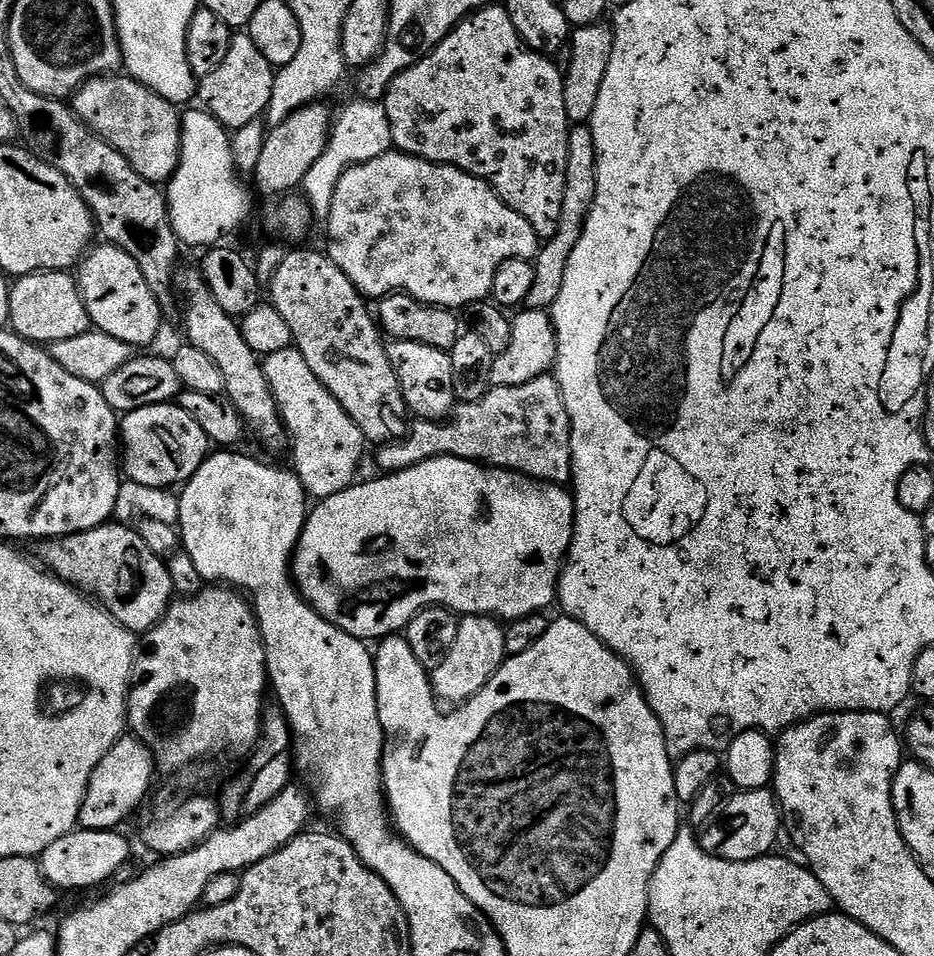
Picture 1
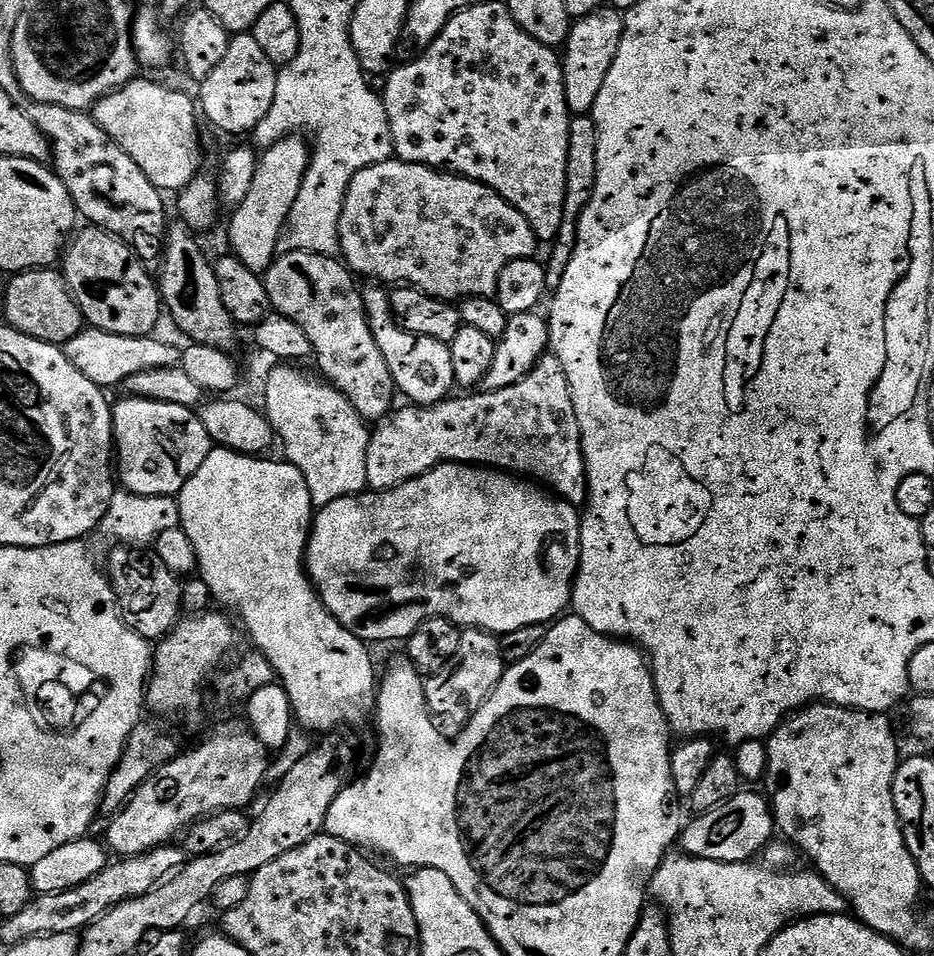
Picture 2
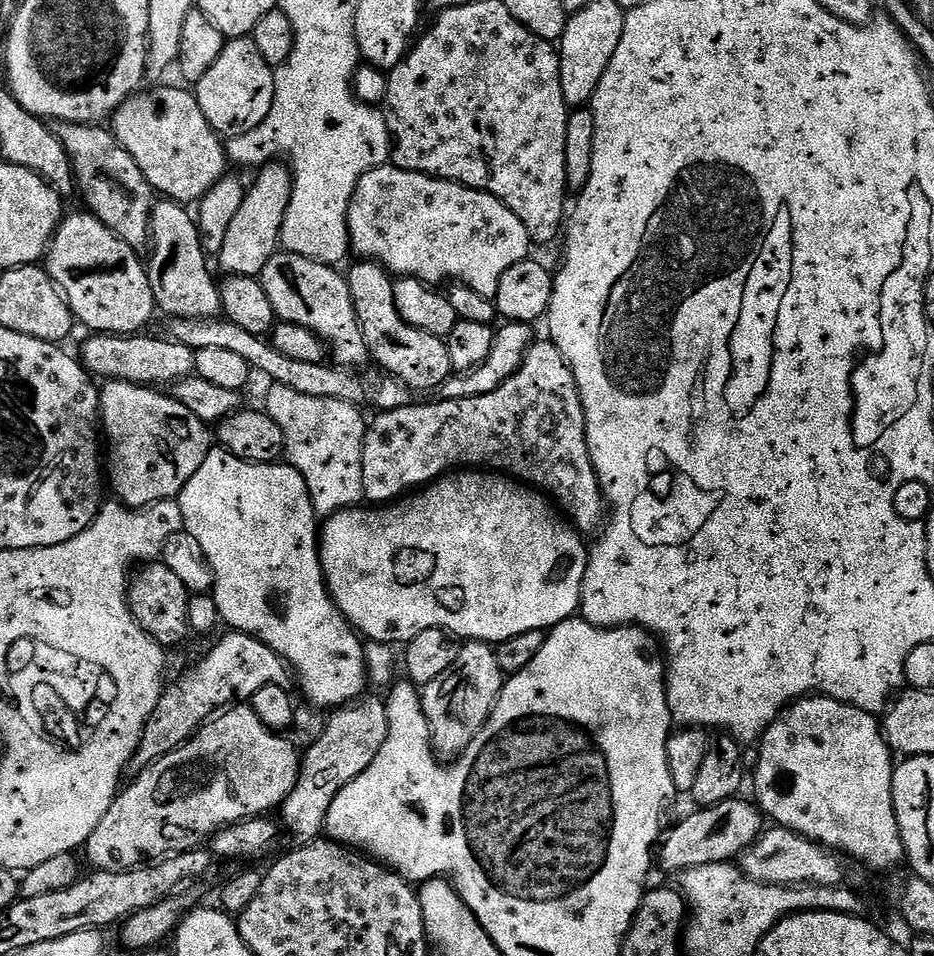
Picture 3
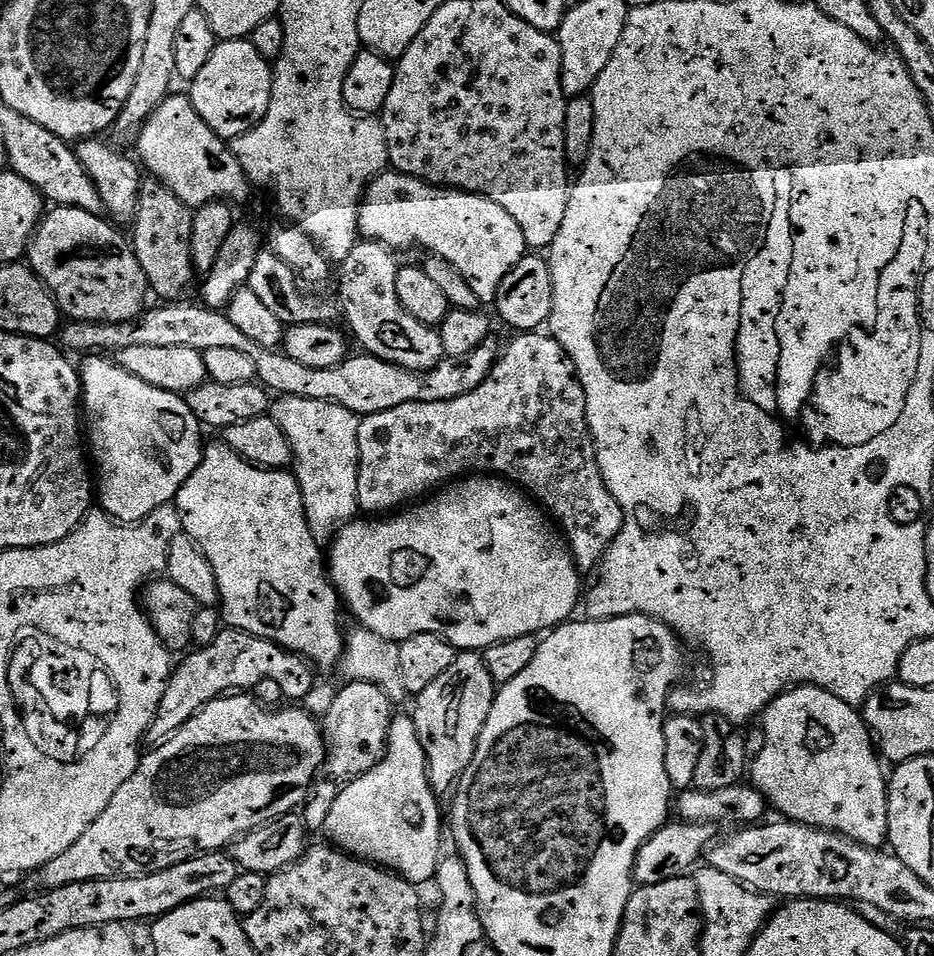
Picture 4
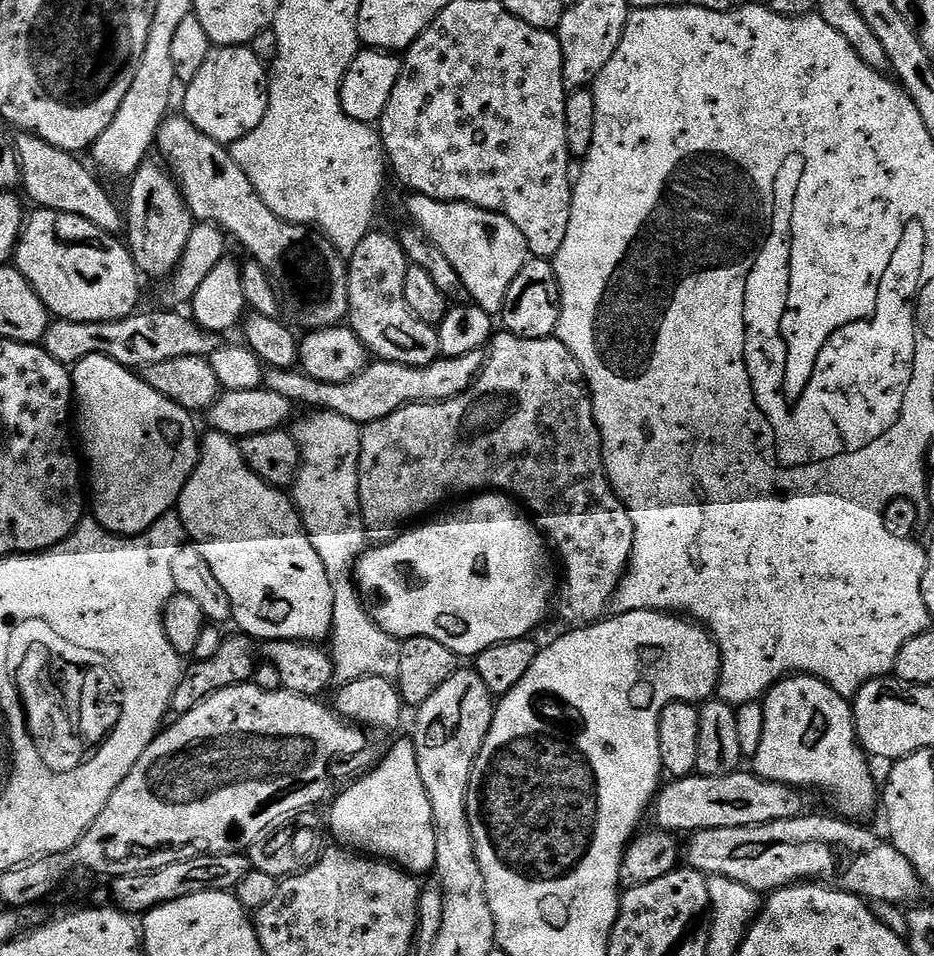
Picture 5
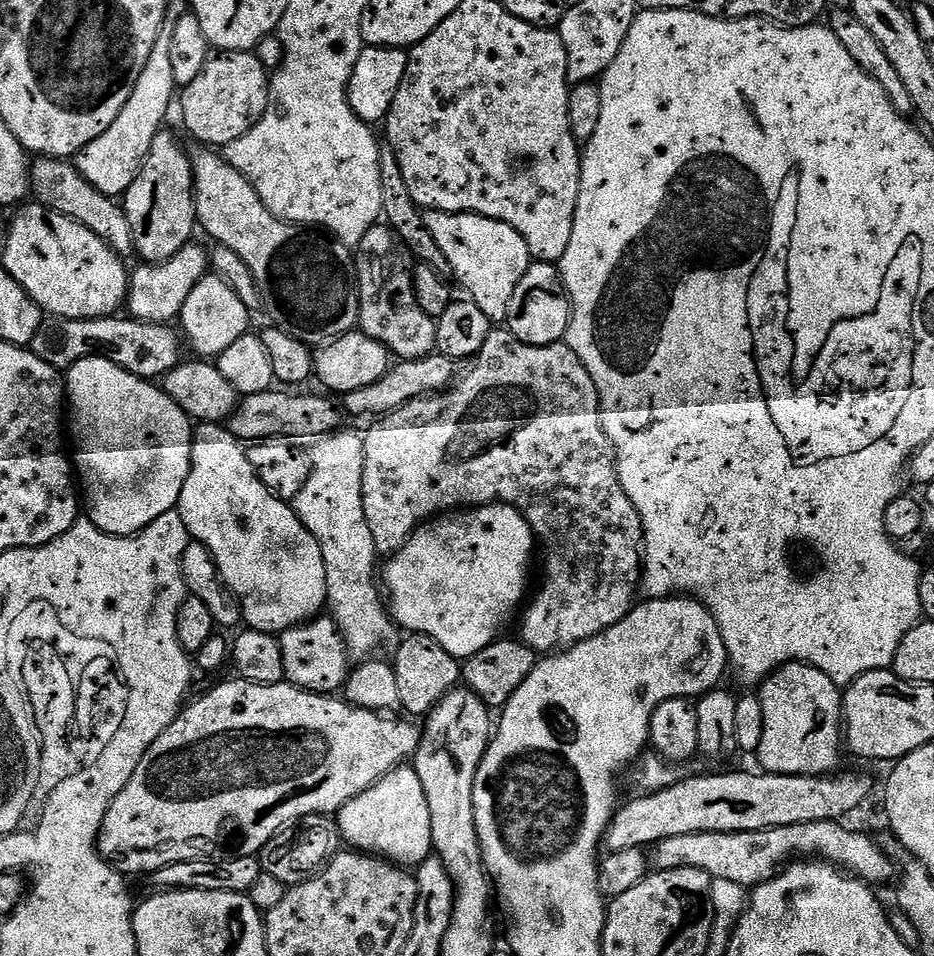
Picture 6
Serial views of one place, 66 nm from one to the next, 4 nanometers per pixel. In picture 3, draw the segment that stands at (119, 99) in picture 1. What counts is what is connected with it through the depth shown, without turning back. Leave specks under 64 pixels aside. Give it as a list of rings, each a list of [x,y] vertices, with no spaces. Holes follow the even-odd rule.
[[[179,87],[156,88],[153,92],[144,90],[129,96],[128,101],[112,113],[110,131],[126,154],[134,158],[153,193],[188,206],[191,200],[192,203],[199,202],[225,176],[227,168],[224,167],[229,167],[230,161],[221,137],[212,129],[210,122],[206,122],[206,114],[202,114],[202,106],[198,106],[195,95],[187,87]]]

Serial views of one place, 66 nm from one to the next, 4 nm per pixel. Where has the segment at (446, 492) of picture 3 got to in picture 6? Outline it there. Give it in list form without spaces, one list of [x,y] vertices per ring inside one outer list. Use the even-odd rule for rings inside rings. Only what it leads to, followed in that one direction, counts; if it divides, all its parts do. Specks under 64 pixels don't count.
[[[493,502],[479,506],[468,506],[463,510],[452,510],[447,514],[441,514],[421,524],[399,550],[391,553],[389,560],[392,561],[385,568],[383,565],[382,568],[383,587],[386,589],[387,595],[388,592],[392,595],[392,600],[390,599],[390,615],[393,621],[403,631],[405,628],[405,633],[434,638],[434,642],[438,642],[450,655],[455,656],[461,662],[467,660],[469,656],[478,654],[486,646],[490,646],[503,633],[500,631],[512,619],[514,619],[513,621],[517,619],[518,613],[525,603],[524,587],[528,584],[528,559],[532,556],[532,544],[534,548],[534,533],[531,526],[524,520],[524,515],[507,502]]]

